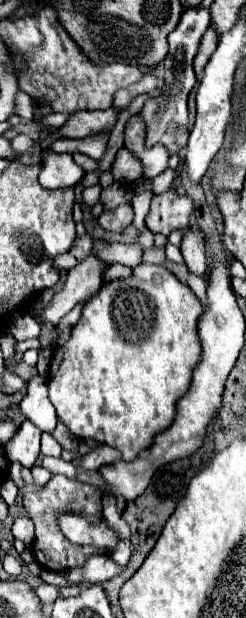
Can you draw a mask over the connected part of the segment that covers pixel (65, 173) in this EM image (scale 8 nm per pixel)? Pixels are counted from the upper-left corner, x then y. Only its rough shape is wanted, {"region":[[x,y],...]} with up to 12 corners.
{"region":[[43,151],[39,183],[75,187],[85,171],[69,153]]}

